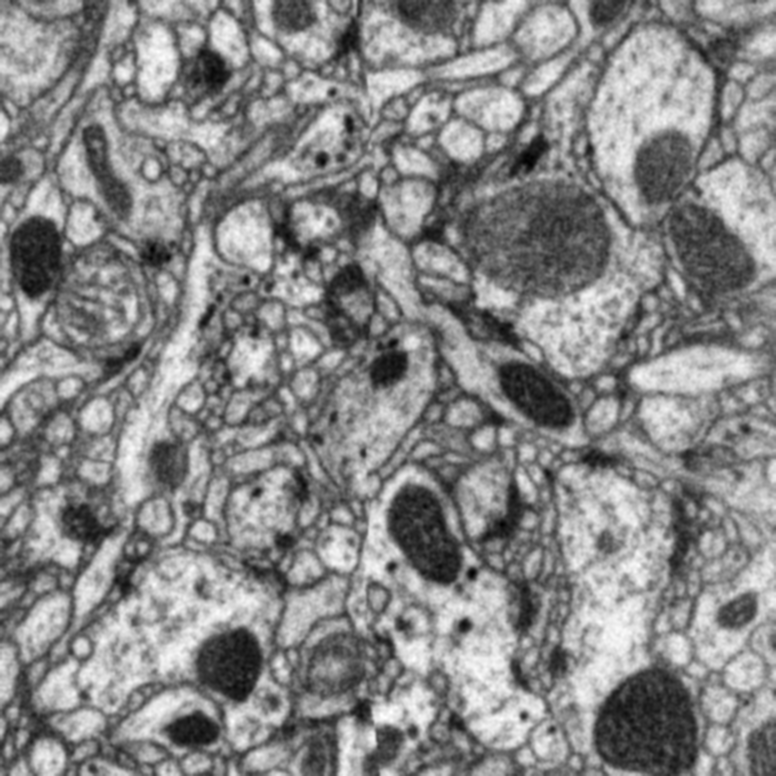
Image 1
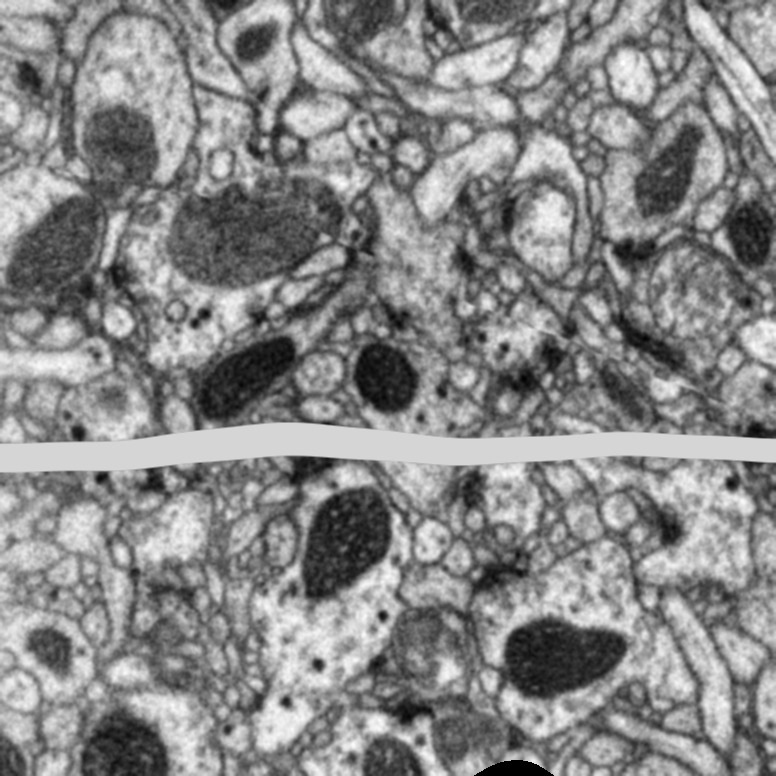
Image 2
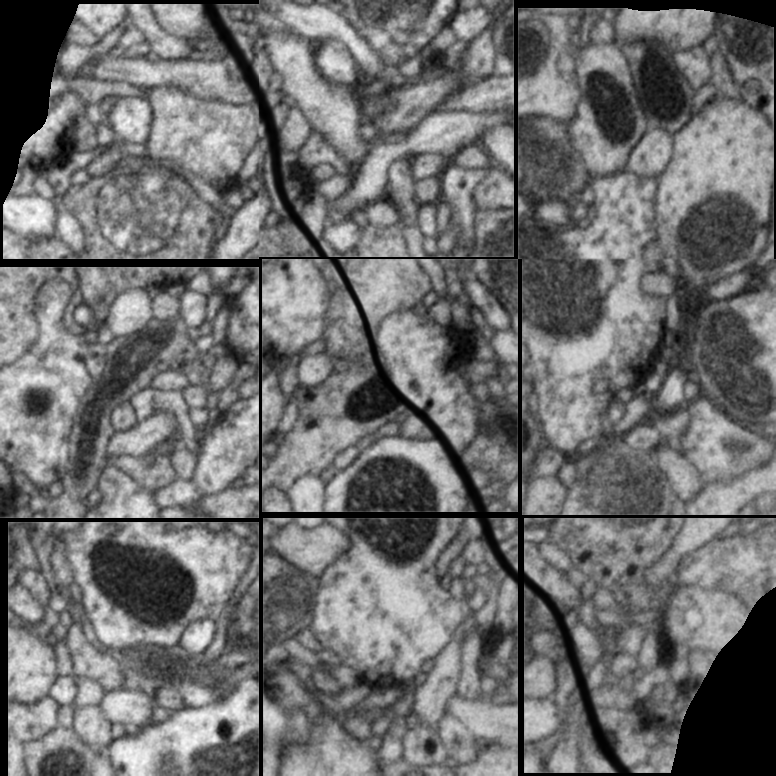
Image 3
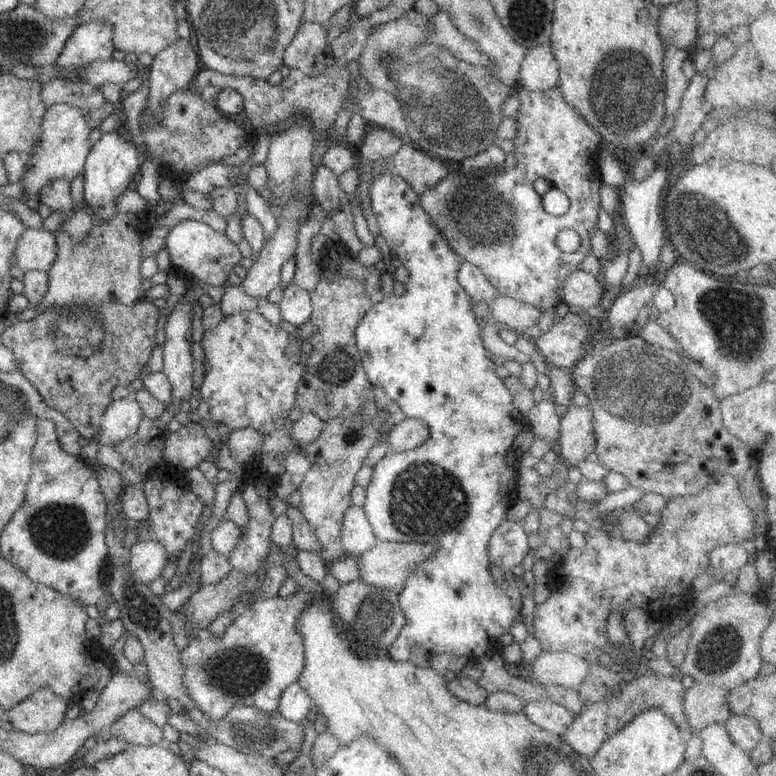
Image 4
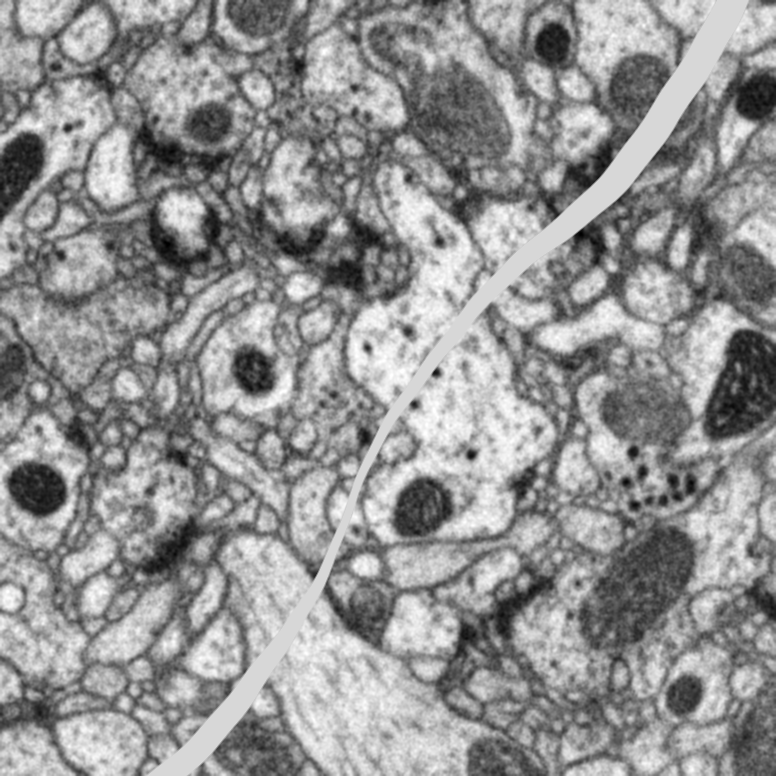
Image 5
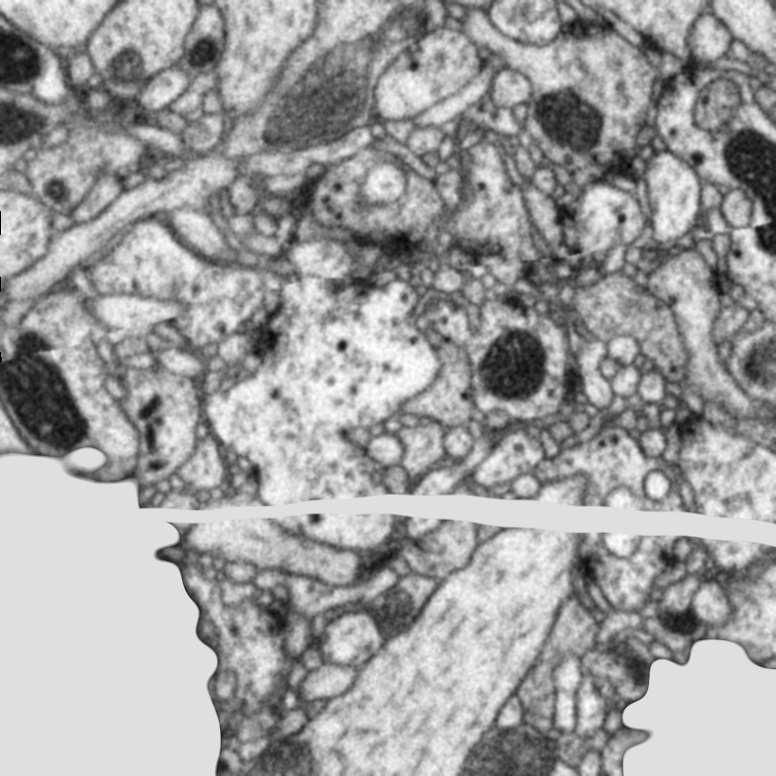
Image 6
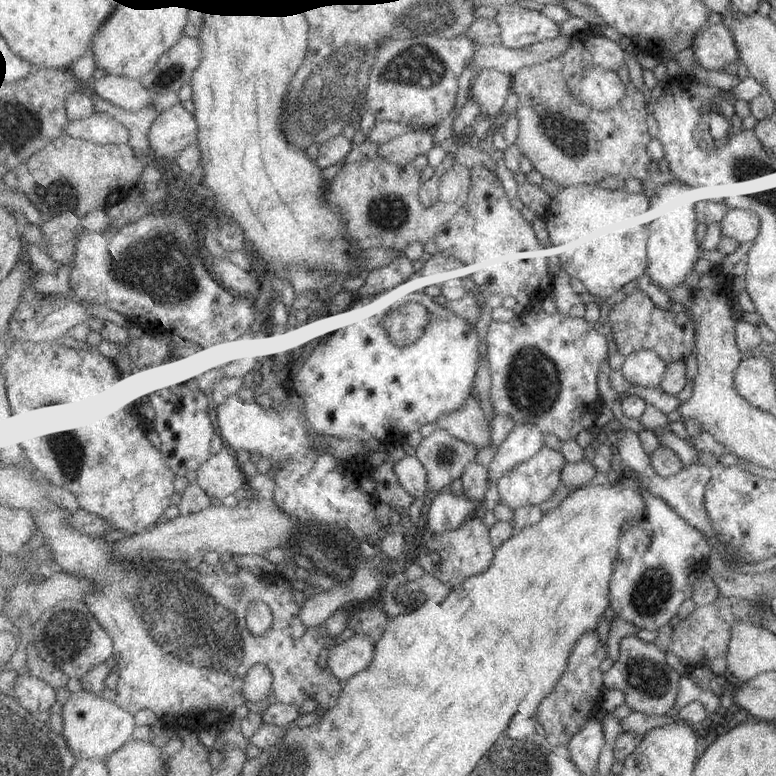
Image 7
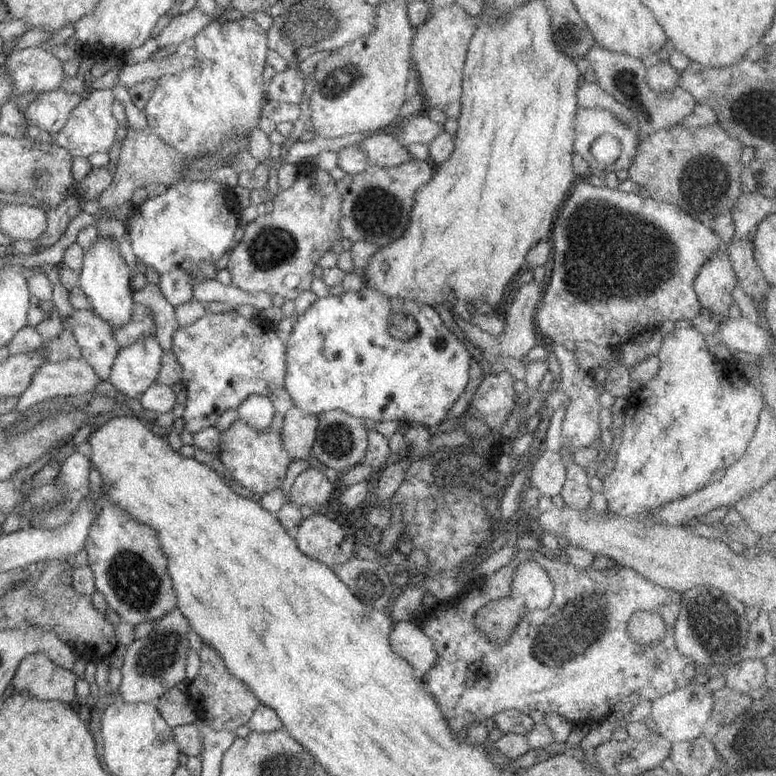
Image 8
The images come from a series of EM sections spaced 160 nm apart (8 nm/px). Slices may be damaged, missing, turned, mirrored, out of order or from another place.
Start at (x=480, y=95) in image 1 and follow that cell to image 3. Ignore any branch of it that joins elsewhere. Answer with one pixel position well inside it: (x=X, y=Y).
(x=503, y=143)

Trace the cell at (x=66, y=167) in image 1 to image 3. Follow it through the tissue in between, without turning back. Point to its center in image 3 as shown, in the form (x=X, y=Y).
(x=213, y=140)

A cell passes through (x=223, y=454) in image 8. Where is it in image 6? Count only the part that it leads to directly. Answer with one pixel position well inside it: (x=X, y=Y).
(x=517, y=454)

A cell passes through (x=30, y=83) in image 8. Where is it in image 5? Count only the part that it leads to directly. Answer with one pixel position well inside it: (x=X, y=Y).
(x=89, y=37)

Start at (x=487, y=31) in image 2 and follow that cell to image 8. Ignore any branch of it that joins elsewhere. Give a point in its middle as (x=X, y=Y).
(x=222, y=97)

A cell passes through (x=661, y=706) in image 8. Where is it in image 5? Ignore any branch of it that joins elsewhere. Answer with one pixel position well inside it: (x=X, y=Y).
(x=697, y=690)

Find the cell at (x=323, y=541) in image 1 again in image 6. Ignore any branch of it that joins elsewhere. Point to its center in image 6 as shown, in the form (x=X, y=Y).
(x=437, y=484)

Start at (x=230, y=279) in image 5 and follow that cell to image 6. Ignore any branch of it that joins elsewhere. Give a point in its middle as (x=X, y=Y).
(x=597, y=389)

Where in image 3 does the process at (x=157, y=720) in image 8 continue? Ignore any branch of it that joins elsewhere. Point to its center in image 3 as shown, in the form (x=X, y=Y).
(x=13, y=664)

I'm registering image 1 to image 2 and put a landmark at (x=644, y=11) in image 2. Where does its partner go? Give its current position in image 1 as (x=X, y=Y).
(x=140, y=34)

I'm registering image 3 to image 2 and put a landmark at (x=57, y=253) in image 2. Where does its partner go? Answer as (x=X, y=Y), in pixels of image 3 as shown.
(x=732, y=368)

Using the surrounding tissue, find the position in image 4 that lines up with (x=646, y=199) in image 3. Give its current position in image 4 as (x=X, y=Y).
(x=552, y=100)

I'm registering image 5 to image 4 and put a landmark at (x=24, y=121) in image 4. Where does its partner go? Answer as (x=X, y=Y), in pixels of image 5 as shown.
(x=41, y=78)

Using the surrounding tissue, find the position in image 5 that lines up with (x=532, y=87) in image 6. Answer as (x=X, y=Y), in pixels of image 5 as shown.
(x=243, y=91)

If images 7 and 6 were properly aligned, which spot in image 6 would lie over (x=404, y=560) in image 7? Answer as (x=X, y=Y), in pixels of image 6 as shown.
(x=386, y=556)

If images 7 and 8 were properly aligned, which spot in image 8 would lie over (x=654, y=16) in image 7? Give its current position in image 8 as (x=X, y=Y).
(x=111, y=31)

